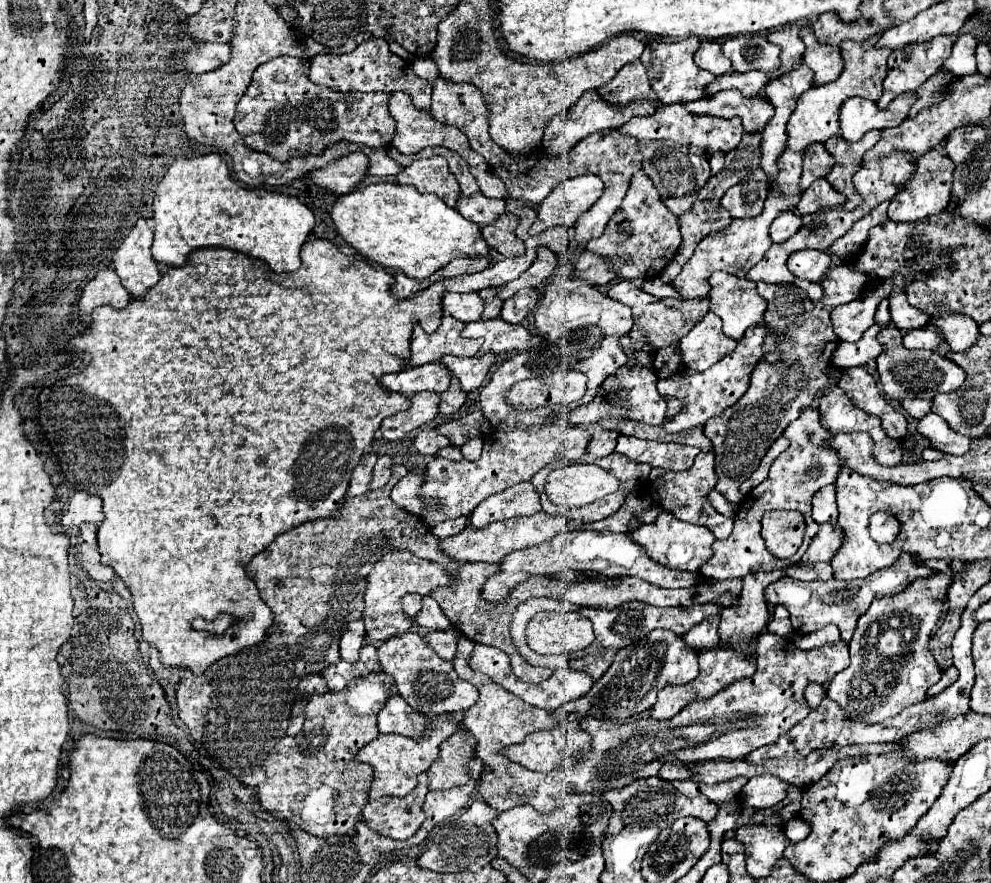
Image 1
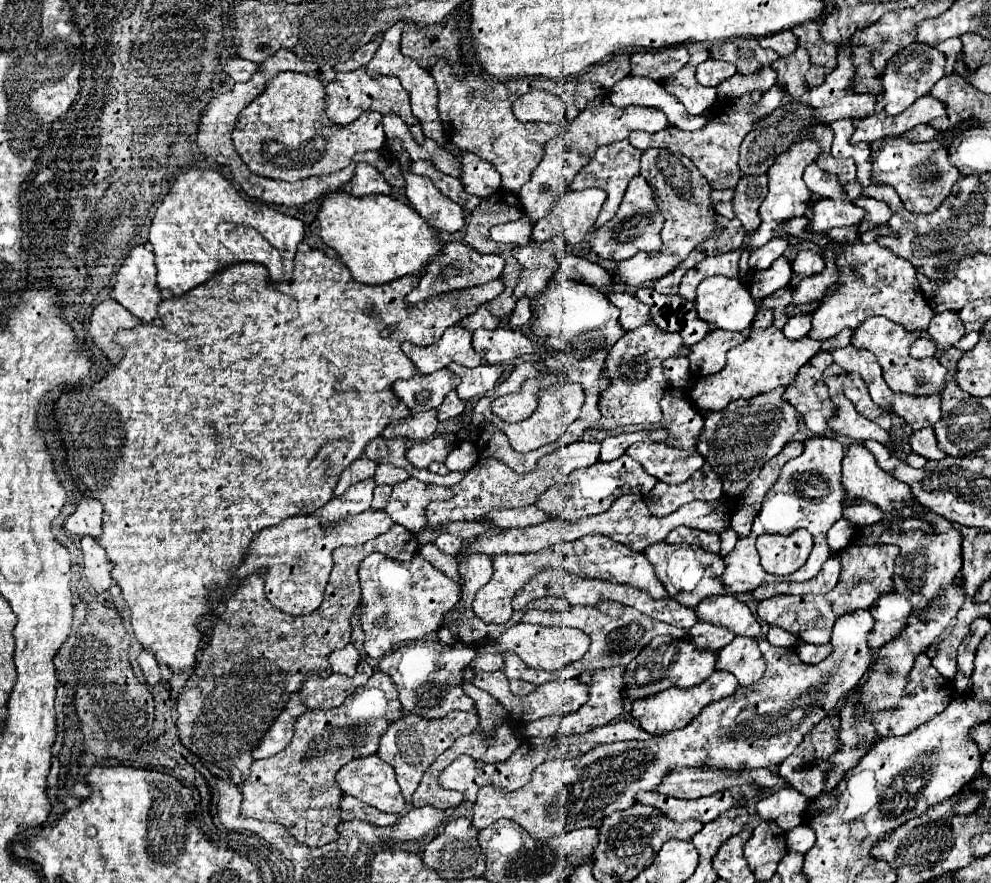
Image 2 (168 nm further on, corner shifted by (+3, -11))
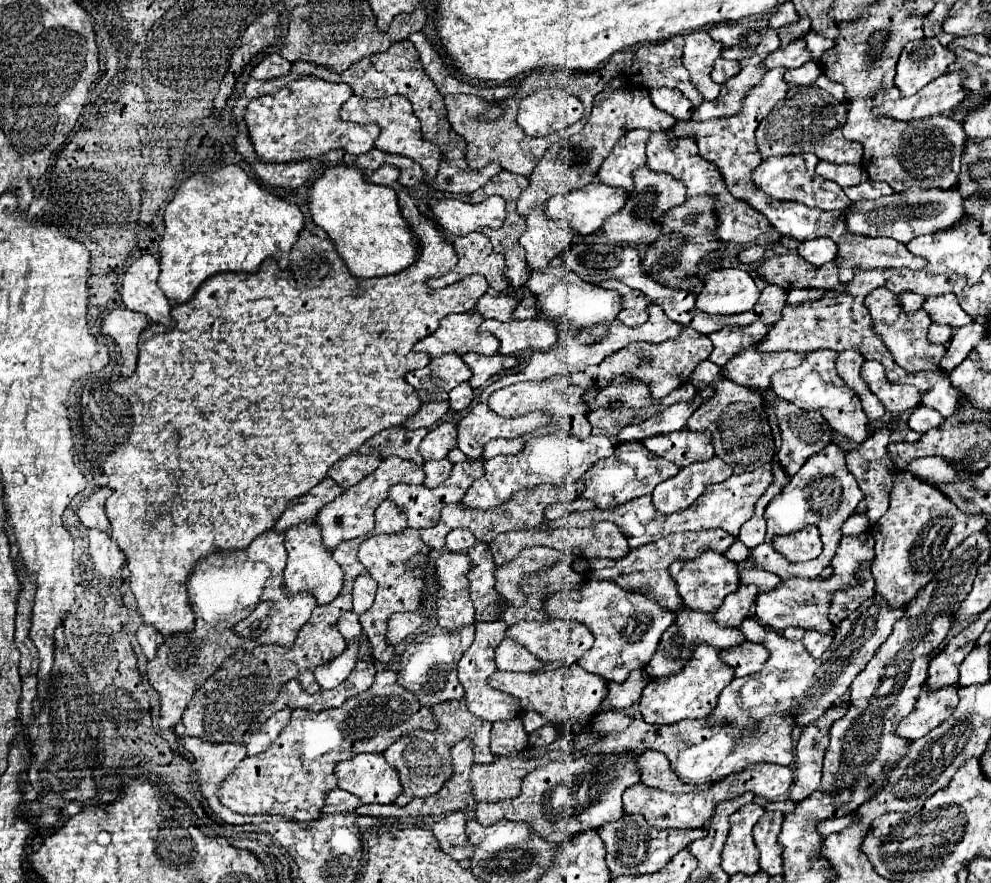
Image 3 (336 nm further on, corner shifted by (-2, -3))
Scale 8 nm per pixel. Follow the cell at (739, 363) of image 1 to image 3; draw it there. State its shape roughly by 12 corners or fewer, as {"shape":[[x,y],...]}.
{"shape":[[758,344],[722,372],[748,388],[770,388],[778,370],[796,368],[804,354],[760,354]]}

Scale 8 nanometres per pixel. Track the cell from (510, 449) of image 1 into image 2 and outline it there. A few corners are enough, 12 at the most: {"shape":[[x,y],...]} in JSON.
{"shape":[[571,442],[517,474],[479,458],[429,502],[423,530],[475,522],[487,510],[529,506],[599,458],[599,442]]}

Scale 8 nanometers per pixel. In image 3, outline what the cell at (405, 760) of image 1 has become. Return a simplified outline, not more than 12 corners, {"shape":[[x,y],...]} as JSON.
{"shape":[[382,754],[336,764],[338,788],[362,804],[392,804],[402,790]]}

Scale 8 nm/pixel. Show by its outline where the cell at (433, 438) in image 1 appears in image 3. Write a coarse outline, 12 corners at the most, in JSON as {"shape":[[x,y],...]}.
{"shape":[[442,422],[420,444],[424,460],[442,460],[456,448],[456,426]]}

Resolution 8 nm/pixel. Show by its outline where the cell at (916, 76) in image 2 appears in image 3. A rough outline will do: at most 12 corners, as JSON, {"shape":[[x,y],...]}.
{"shape":[[936,38],[908,42],[896,86],[912,96],[946,74],[954,52]]}

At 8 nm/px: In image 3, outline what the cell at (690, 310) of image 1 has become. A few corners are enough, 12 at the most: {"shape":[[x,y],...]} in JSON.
{"shape":[[616,280],[598,286],[616,290],[622,308],[616,318],[630,328],[644,322],[646,302],[640,290]]}

